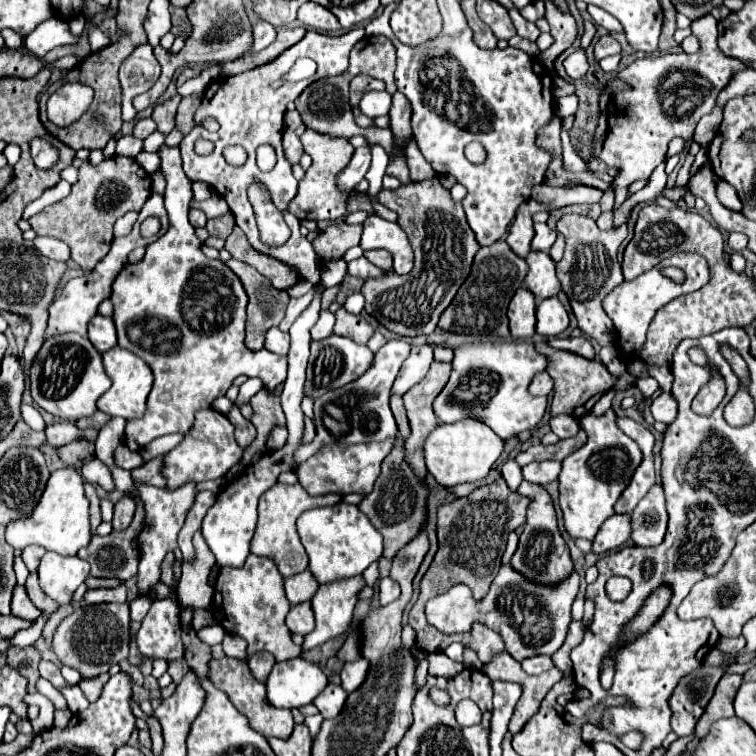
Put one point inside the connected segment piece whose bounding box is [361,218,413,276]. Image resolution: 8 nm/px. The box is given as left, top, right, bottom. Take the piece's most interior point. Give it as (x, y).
(377, 233)

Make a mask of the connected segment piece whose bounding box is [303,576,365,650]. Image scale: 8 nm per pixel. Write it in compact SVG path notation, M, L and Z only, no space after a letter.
M363 576L339 580L337 584L321 584L317 594L311 598L315 614L315 630L303 638L303 650L311 650L331 638L339 638L349 630L357 594L365 586Z

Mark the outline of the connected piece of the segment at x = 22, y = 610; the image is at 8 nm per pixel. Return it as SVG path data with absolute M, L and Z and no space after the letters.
M15 586L13 588L13 600L11 600L11 614L23 620L37 620L39 618L39 610L33 606L33 602L29 600L27 592L23 586Z

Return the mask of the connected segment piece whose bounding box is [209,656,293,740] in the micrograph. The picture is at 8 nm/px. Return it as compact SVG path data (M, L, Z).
M221 658L221 660L211 660L209 662L209 680L215 684L215 688L223 690L229 700L233 702L233 706L249 718L249 724L255 732L261 732L265 738L289 738L293 732L293 716L291 710L279 710L273 708L265 696L265 684L261 684L259 680L253 678L253 674L249 672L247 662L237 660L237 658Z

